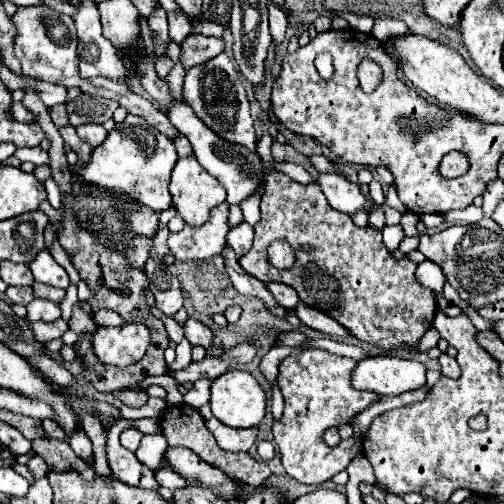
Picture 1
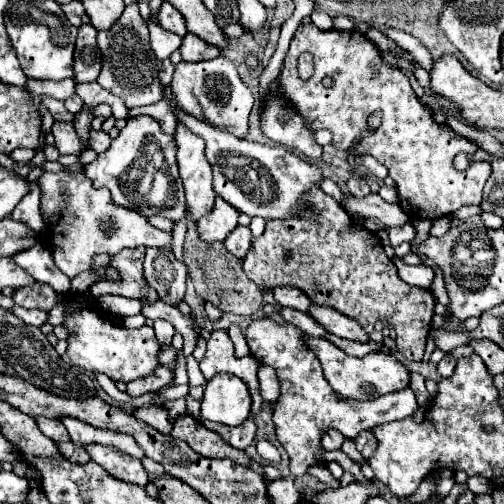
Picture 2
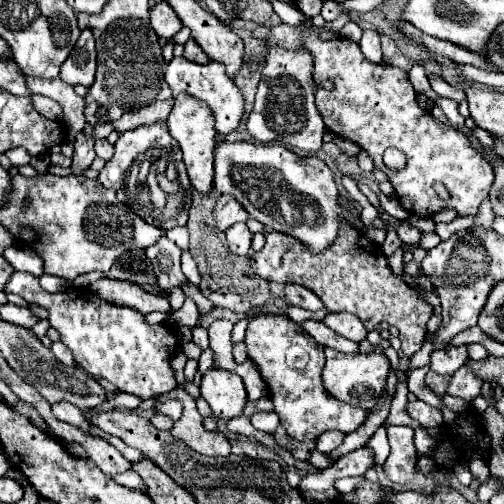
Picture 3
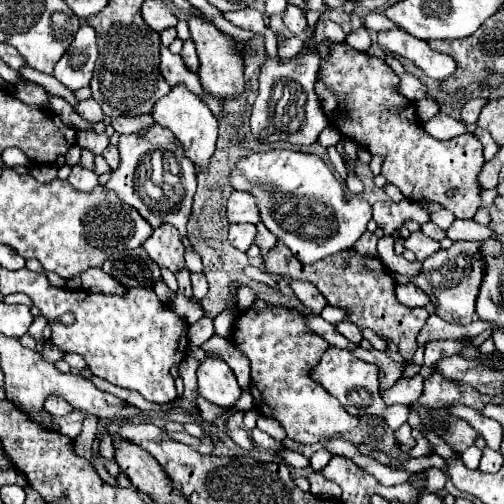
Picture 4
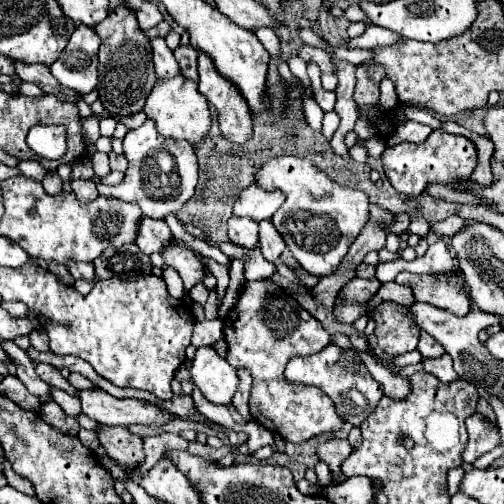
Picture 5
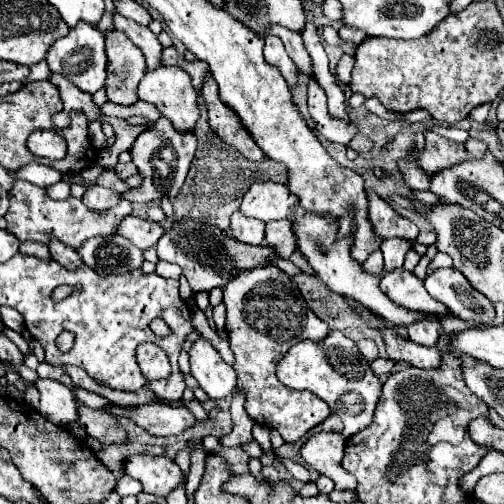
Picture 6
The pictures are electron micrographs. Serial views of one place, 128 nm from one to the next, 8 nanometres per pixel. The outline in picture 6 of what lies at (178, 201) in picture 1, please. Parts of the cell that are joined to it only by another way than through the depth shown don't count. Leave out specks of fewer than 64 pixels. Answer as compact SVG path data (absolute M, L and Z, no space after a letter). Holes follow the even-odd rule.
M162 66L156 72L146 72L144 80L140 82L138 96L140 96L140 100L154 104L160 110L160 114L172 122L176 132L192 132L200 118L198 90L194 90L190 76L180 68L164 68Z

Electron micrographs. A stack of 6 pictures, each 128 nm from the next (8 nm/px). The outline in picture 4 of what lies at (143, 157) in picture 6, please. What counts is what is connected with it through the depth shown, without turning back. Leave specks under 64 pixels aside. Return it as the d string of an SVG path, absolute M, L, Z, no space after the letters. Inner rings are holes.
M156 124L152 128L120 136L118 152L120 152L120 166L118 170L110 172L106 188L116 190L118 198L136 208L152 228L172 224L184 238L186 222L190 218L192 208L192 196L196 192L196 168L188 158L184 158L182 148L176 144L172 132ZM166 166L168 166L168 182L164 182Z

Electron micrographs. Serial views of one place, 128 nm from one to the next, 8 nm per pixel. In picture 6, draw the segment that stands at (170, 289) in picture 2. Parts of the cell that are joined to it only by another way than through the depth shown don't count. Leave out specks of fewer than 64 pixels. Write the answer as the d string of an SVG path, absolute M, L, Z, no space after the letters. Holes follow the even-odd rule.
M126 216L122 220L120 228L118 228L118 234L132 240L140 250L156 246L156 242L160 240L160 236L164 232L166 230L158 222L144 220L144 218L138 218L138 216Z

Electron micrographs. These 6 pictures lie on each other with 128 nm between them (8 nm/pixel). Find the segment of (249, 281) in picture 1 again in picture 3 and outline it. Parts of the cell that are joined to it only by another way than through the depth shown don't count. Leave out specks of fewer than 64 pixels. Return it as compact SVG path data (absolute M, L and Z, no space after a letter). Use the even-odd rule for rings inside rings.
M304 320L304 322L300 322L300 326L322 346L330 346L330 348L336 348L340 352L358 352L358 344L342 338L340 334L334 334L320 320Z

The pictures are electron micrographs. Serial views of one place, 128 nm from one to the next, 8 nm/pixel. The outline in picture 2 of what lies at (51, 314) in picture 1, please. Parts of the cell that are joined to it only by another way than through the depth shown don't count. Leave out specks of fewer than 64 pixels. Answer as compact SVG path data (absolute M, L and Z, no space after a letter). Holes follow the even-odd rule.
M14 306L12 312L14 312L18 318L22 318L26 324L30 324L30 326L42 326L42 324L46 324L46 320L48 320L48 312L44 312L44 310L40 310L40 308L28 310L28 308L22 308L22 306Z

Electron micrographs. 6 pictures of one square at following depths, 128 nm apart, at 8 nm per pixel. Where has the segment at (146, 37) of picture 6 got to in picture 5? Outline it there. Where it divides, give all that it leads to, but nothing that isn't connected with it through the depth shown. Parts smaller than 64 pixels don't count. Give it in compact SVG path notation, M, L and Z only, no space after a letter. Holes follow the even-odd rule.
M152 38L152 50L154 50L154 66L156 74L160 78L174 78L180 74L180 66L172 54L172 50L166 46L164 38Z

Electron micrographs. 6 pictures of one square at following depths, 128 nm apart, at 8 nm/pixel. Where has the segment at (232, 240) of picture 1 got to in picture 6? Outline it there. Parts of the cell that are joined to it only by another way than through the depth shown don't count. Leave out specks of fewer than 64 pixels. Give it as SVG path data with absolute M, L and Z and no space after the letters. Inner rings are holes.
M236 210L230 220L232 238L236 238L242 244L252 244L252 246L258 246L264 242L264 226L266 224L262 220L252 220L244 216L240 210Z

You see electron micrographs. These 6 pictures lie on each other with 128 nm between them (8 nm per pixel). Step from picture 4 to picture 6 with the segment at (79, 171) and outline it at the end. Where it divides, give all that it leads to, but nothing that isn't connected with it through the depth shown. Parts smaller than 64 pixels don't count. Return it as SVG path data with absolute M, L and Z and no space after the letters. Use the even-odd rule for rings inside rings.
M92 186L84 192L82 202L92 210L104 210L104 208L112 208L112 204L118 204L120 194L108 190L108 188L102 188L102 186Z

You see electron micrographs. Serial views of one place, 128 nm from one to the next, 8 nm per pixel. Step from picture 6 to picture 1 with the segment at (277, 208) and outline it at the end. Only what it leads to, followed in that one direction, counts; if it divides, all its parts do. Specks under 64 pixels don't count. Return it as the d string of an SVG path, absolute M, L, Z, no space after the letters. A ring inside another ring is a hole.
M222 202L212 208L210 218L204 226L192 228L184 226L182 232L170 234L168 248L176 256L176 260L210 260L220 254L226 244L228 234L228 204Z

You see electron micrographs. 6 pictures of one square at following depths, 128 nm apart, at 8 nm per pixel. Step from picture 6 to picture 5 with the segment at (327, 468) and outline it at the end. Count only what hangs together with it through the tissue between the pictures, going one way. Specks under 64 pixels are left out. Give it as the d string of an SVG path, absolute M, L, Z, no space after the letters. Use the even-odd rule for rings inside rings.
M332 438L326 440L322 444L318 444L318 458L324 460L332 474L336 476L338 482L344 480L344 474L340 472L340 464L350 456L350 442L348 440L340 440L340 438Z

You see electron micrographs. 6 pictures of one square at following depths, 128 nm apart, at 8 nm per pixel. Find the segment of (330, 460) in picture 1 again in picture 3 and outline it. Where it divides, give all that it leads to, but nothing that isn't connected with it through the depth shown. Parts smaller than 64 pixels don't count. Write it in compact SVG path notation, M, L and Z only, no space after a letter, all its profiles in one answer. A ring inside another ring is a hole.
M262 314L248 322L244 342L248 346L248 356L256 362L268 384L268 394L276 406L274 412L290 438L312 442L324 430L340 430L348 434L362 426L368 410L330 398L322 384L324 346L320 346L300 324L284 314ZM420 400L408 402L406 404L406 412L408 412L410 418L414 418L424 428L438 428L442 424L442 412L440 412L440 408L428 406L428 404L420 402Z

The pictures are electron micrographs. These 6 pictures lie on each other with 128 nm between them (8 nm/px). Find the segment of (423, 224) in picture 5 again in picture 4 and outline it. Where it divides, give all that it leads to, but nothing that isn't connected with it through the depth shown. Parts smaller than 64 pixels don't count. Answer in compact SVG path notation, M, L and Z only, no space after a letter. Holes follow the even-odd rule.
M446 209L434 213L434 223L445 231L451 226L455 219L454 214Z

